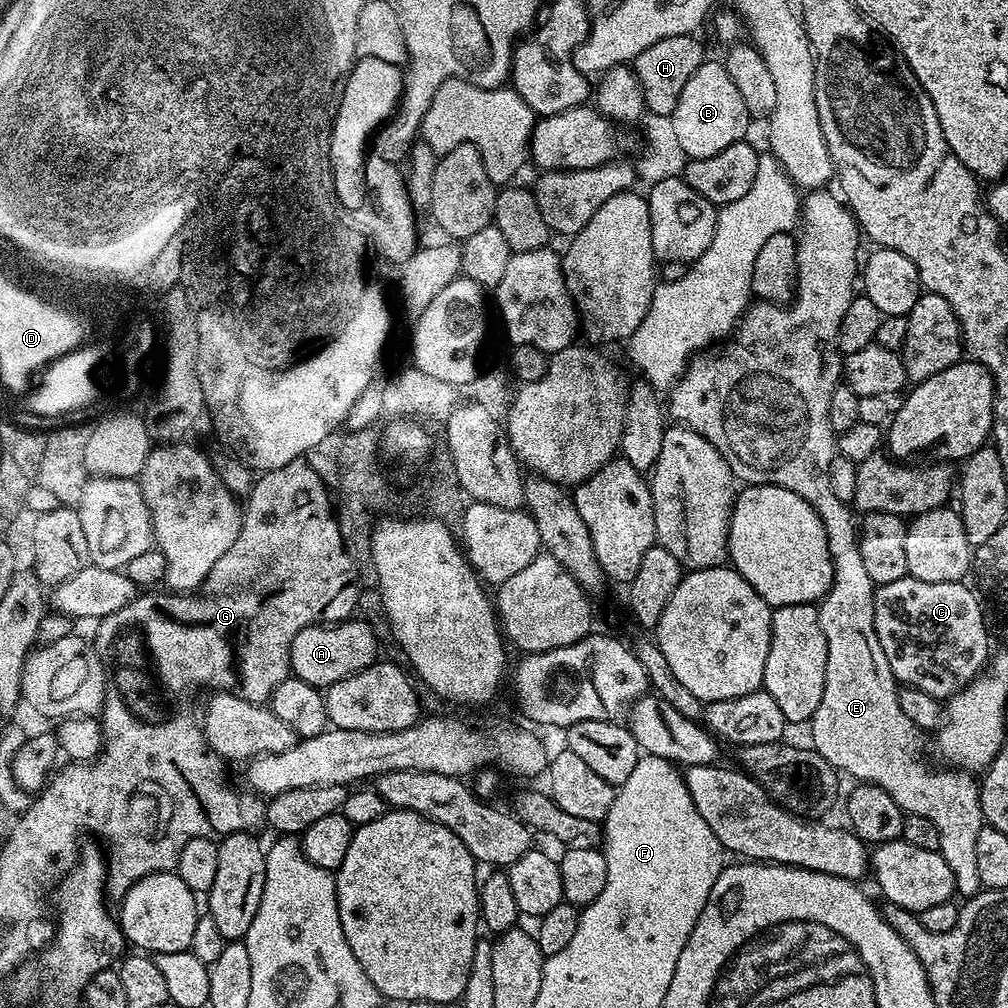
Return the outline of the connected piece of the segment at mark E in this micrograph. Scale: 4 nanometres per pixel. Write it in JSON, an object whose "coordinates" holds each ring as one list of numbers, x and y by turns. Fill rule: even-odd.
{"coordinates":[[832,190,809,191,802,200,802,223,798,228,796,242,794,299,787,306,753,303,741,316,731,336,719,346,699,353,670,389,670,416,676,419,673,421,702,434,713,444,718,454,726,458,737,481,745,485,782,486,798,494,798,498,810,502,818,518,822,518,832,555,834,578,832,589,818,604,822,634,826,634,828,649,822,702,818,702,818,710,810,721,811,747,845,777,853,776,853,781,876,784,886,790,886,794,898,802,905,814,930,818,938,830,938,851,942,858,946,858,954,874,956,891,961,897,967,898,975,896,982,888,976,862,978,830,986,827,980,805,980,785,963,770,931,768,920,761,922,733,914,726,914,722,910,722,910,718,906,718,906,714,902,714,902,706,898,706,898,683,890,670,878,634,875,633,874,585,870,574,866,574,866,566,862,566,858,520,855,520,857,517,853,509,841,502,830,487,830,462,838,454,838,440,830,426,830,398,842,380,838,330,842,326,842,318,846,318,852,297,858,292,862,229,847,203,835,191,828,191]]}

